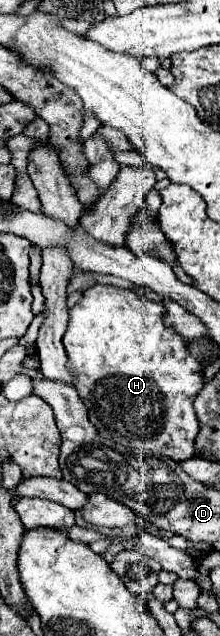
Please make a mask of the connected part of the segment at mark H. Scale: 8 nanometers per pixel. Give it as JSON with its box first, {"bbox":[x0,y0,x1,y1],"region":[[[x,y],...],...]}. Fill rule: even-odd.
{"bbox":[63,285,203,461],"region":[[[95,285],[69,309],[63,345],[67,351],[67,369],[75,375],[75,387],[81,401],[87,405],[89,421],[97,427],[99,435],[145,455],[163,455],[173,461],[193,457],[193,445],[199,433],[193,401],[203,389],[203,367],[191,357],[183,339],[163,325],[161,303],[153,303],[131,289]]]}

